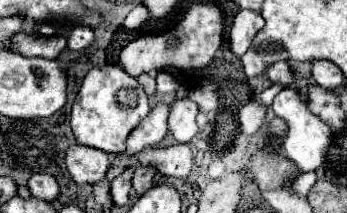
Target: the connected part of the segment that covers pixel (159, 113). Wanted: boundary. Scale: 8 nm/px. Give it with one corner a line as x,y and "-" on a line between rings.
158,103
146,119
140,121
140,125
128,135
126,139
126,151
122,155
136,155
140,151
144,151
146,147
152,147
156,143
160,143
168,131
168,105
166,103

